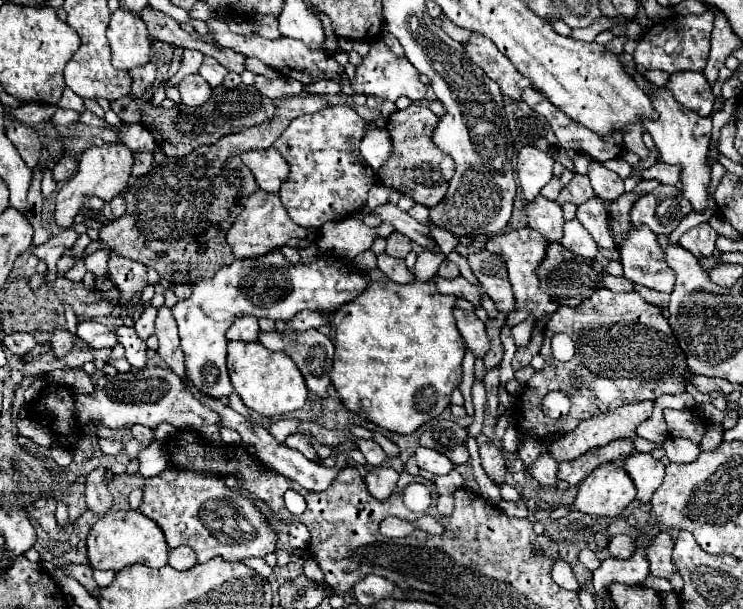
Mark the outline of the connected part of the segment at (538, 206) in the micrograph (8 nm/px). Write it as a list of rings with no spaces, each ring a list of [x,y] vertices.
[[[539,195],[535,201],[527,203],[527,219],[529,227],[539,231],[547,241],[561,241],[563,233],[563,209],[555,203]]]

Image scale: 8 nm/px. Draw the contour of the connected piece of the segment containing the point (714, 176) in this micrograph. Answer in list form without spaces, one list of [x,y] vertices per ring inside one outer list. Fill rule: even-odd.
[[[719,162],[711,164],[711,183],[709,184],[709,195],[711,197],[713,197],[715,189],[725,171],[726,169]]]

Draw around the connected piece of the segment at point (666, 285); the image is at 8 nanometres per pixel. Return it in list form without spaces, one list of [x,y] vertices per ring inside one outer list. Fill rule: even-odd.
[[[631,225],[625,241],[621,241],[619,257],[625,267],[623,275],[639,285],[655,291],[671,293],[675,285],[675,273],[665,263],[657,235],[651,229],[637,229]]]

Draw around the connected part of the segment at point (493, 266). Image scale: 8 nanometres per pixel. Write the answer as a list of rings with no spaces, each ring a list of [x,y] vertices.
[[[483,249],[477,253],[471,253],[469,257],[471,269],[485,289],[485,293],[493,299],[497,309],[503,315],[509,315],[515,311],[515,297],[513,297],[513,287],[509,285],[509,275],[505,269],[505,263],[501,261],[499,255]]]

